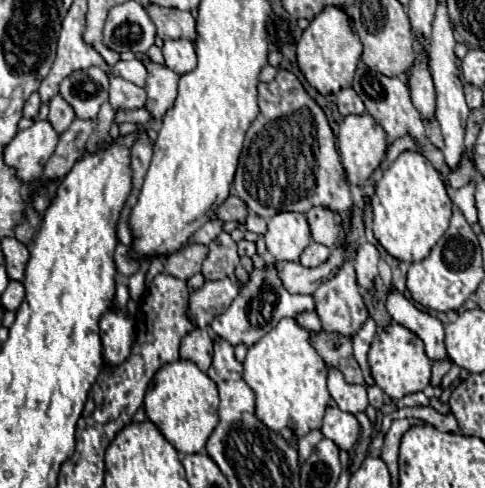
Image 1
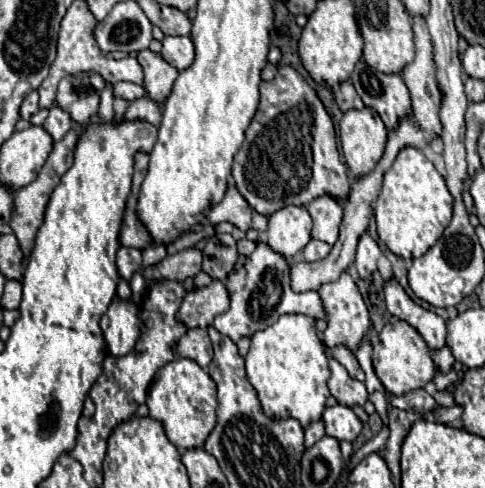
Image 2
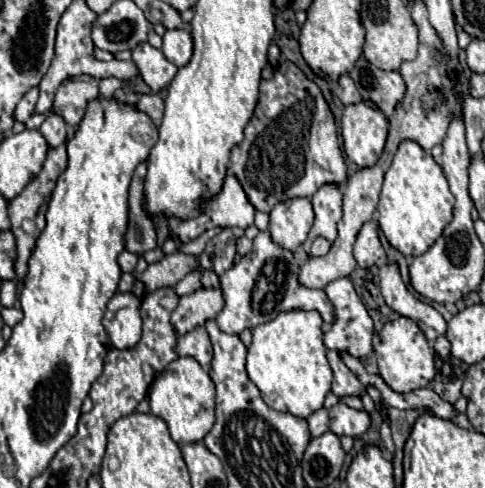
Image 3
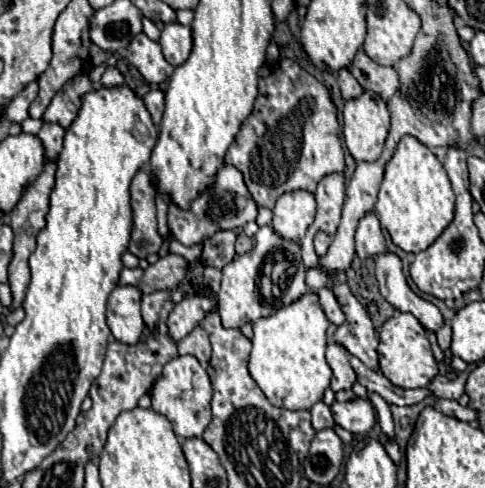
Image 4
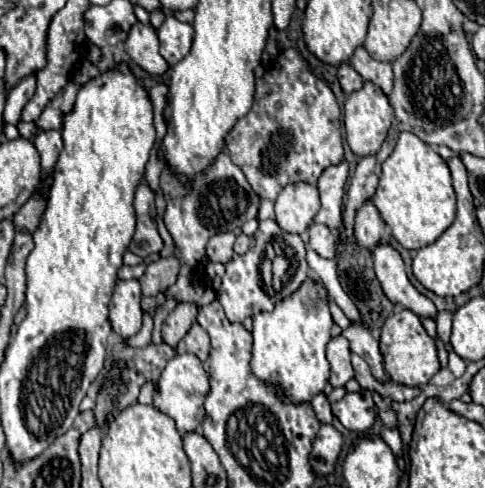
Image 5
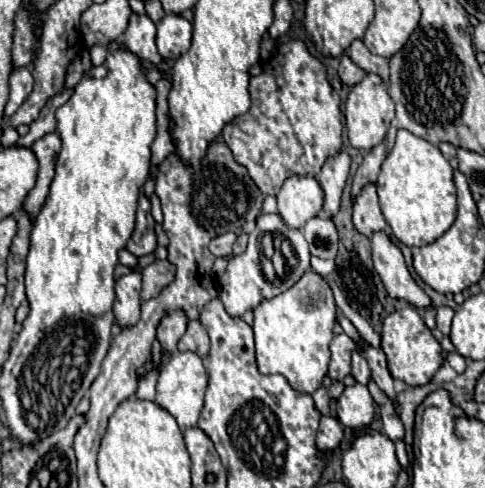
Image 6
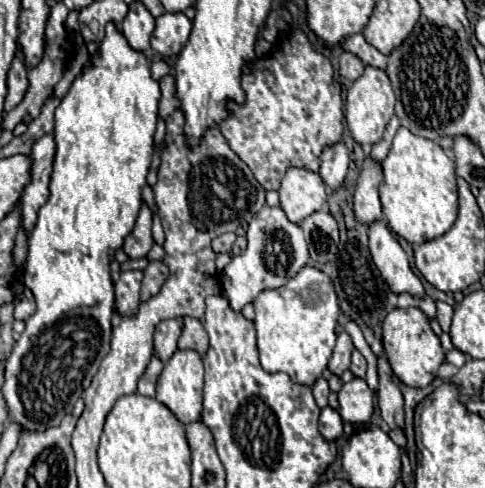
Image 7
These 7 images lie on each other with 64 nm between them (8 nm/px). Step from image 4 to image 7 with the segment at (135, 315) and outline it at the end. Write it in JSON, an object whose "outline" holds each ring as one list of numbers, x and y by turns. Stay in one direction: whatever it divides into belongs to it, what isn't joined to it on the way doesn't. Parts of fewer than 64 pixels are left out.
{"outline":[[128,270,122,272,120,280,114,284,116,308,120,314,136,312,140,304,140,280,142,280,142,270]]}

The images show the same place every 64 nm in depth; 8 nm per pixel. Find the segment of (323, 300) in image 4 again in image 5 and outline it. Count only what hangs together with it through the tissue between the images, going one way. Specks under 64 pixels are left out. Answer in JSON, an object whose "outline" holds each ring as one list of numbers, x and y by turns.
{"outline":[[330,300,330,312,332,312,332,318,334,318,334,322,344,330,344,328,348,328,350,326,350,320,344,316,344,312,336,306,336,302,334,300]]}

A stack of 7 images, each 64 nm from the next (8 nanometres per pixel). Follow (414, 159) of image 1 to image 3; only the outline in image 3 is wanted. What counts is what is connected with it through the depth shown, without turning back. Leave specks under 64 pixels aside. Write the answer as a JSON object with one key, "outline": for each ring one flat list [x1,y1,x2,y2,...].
{"outline":[[404,140,394,154,394,160,384,176,376,220,388,242,404,256,424,254,444,232,452,220,454,196,442,168,434,162,430,152,412,140]]}

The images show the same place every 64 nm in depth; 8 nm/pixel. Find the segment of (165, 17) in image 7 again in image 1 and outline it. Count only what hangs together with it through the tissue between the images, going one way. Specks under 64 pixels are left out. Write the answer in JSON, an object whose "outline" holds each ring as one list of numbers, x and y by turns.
{"outline":[[164,40,162,52,164,52,166,66,178,74,184,74,196,68,196,52,190,40]]}

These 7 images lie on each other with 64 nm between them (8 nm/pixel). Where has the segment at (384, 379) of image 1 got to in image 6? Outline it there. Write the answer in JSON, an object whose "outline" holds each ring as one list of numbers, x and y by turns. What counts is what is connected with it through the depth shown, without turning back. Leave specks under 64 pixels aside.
{"outline":[[408,306,404,310,392,312,384,318,382,328,382,350,388,358,388,368,396,380,406,382,408,386,424,386,432,380,436,370,442,366,444,356,440,342,432,336,430,328,424,324,418,308]]}

